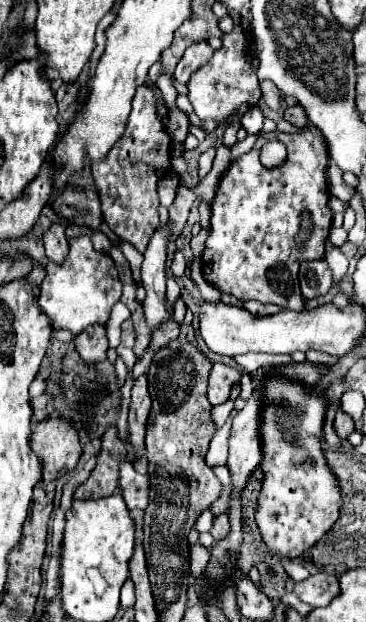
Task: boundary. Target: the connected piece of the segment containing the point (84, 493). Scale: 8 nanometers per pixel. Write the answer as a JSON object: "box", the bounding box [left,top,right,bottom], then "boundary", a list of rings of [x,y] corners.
{"box":[74,425,126,499],"boundary":[[[112,425],[102,435],[102,451],[90,477],[74,491],[74,499],[110,497],[118,489],[118,465],[126,459],[126,445],[118,437],[118,429]]]}

